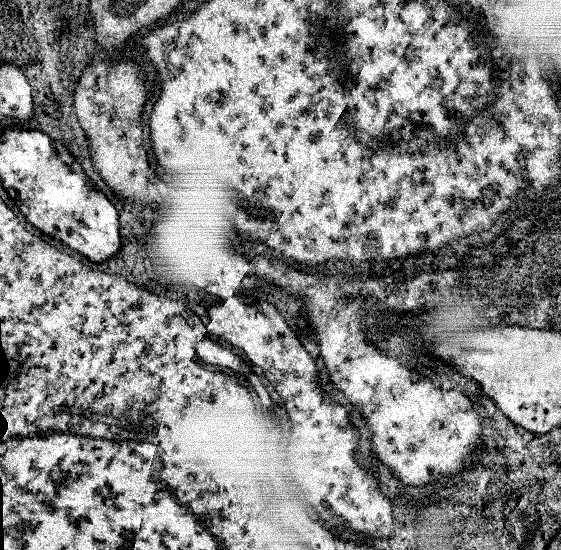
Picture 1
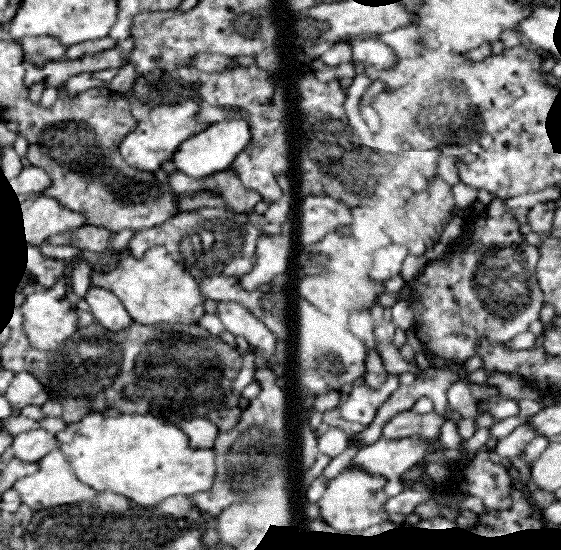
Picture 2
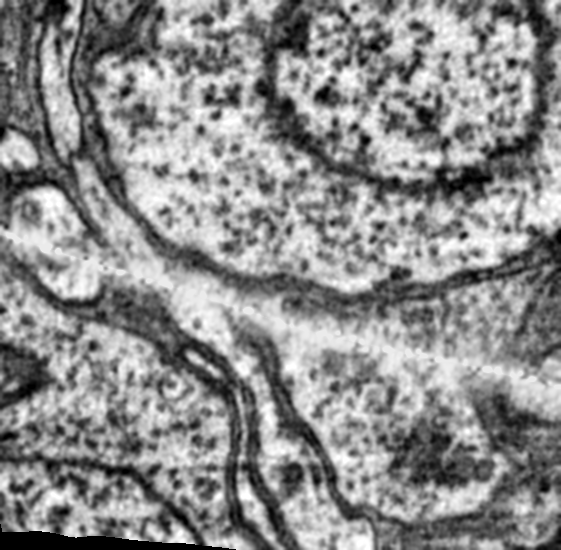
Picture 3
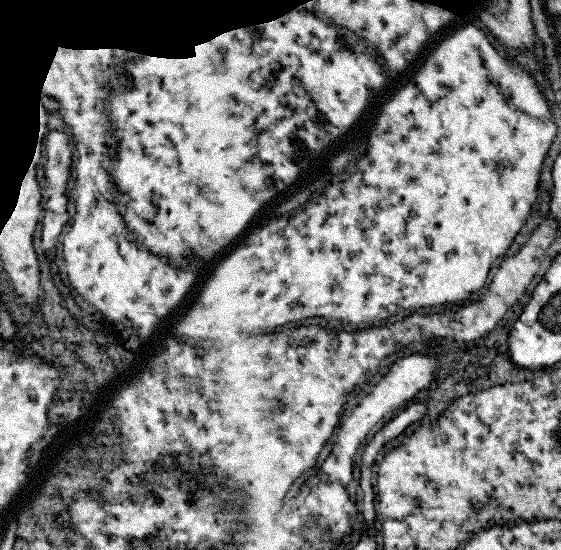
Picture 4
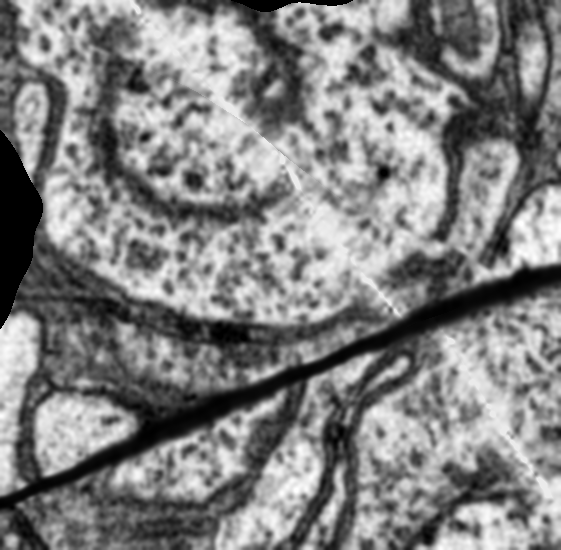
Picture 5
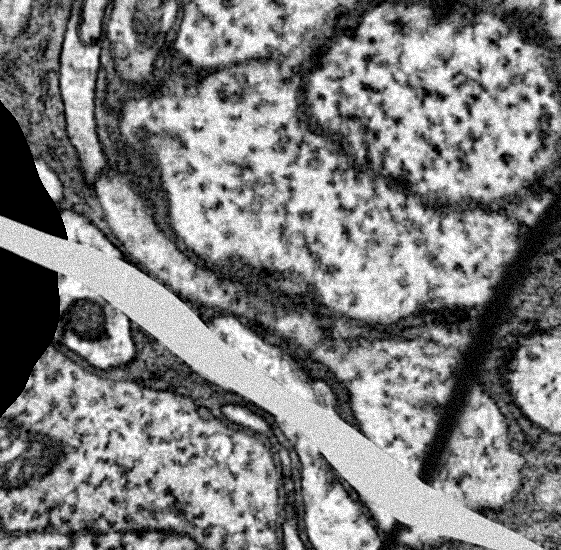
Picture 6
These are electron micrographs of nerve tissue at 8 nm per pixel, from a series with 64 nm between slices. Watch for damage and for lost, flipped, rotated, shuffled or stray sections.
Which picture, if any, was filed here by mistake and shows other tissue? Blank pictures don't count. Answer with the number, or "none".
2

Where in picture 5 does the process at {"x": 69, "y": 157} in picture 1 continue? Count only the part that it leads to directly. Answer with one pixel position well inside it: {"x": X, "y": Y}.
{"x": 545, "y": 245}

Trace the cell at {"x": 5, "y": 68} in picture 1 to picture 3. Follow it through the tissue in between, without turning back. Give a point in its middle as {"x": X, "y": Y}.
{"x": 16, "y": 154}

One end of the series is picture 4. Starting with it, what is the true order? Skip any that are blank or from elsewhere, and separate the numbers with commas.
4, 3, 6, 5, 1

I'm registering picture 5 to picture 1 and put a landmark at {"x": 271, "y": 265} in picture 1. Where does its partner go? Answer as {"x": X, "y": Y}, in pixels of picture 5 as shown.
{"x": 350, "y": 321}

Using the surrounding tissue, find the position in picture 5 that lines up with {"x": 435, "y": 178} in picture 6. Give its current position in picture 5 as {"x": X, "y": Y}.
{"x": 222, "y": 200}

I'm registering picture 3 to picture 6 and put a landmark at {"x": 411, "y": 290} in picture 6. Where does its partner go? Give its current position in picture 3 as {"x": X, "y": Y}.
{"x": 370, "y": 259}

